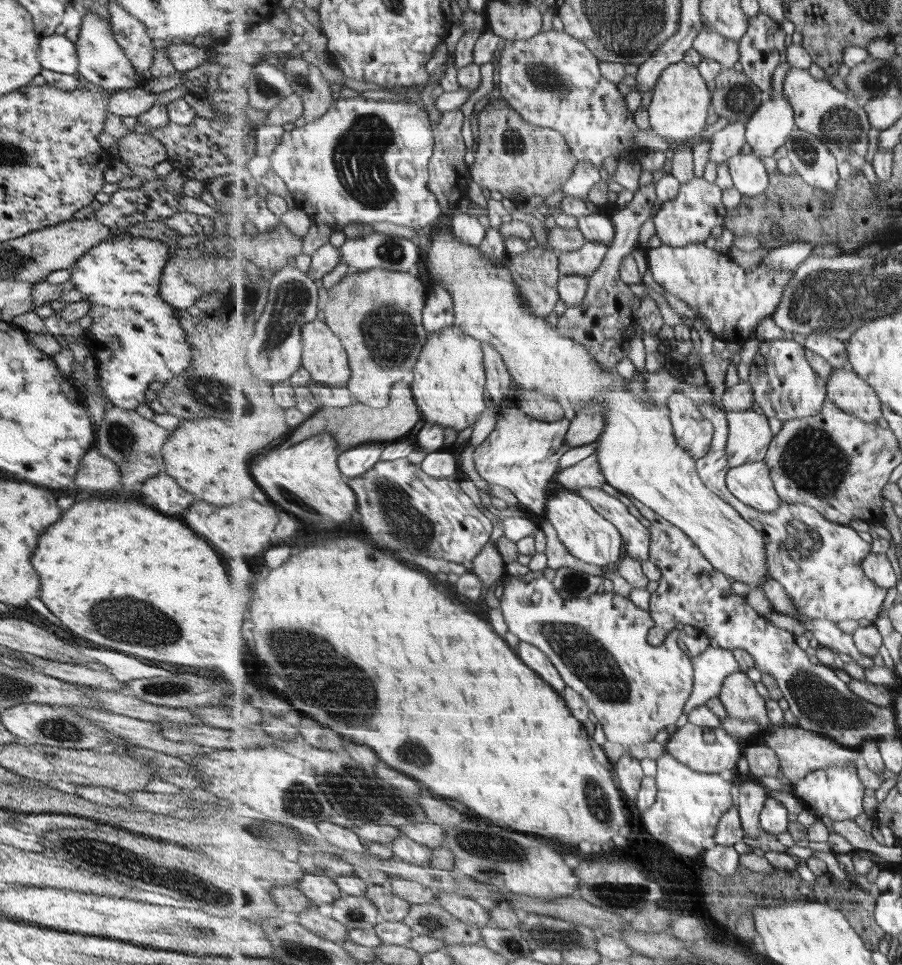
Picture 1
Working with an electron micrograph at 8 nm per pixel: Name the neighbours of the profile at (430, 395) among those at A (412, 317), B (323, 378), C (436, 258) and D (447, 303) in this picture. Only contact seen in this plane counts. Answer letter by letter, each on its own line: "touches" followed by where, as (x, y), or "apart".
A: touches (413, 370)
B: apart
C: touches (467, 334)
D: touches (441, 329)

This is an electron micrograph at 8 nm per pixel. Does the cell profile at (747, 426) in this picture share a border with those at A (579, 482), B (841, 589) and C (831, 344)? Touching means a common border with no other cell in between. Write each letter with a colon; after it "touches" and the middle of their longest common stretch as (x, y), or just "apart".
A: apart
B: touches (727, 441)
C: apart

